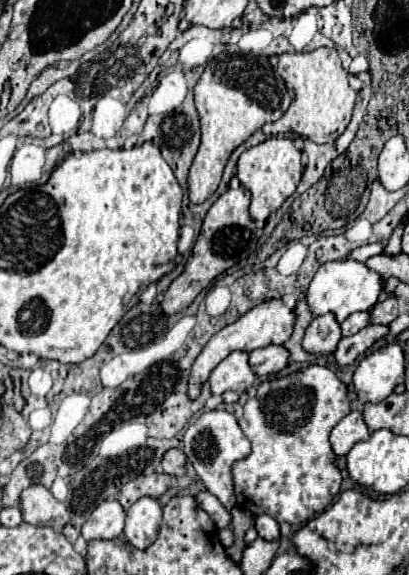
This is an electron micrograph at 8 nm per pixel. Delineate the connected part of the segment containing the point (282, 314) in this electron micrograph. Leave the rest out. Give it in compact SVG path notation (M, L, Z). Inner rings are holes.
M268 299L262 301L260 305L256 305L254 309L250 309L248 313L244 313L238 321L226 325L224 329L220 329L210 341L208 345L202 349L202 353L198 355L194 367L192 367L192 377L190 377L190 391L188 395L192 399L196 399L200 395L200 383L204 383L210 377L210 371L224 359L228 357L232 351L240 349L240 351L254 351L258 347L268 347L268 345L284 345L288 341L288 337L292 335L296 317L292 317L288 313L288 307L284 305L282 299Z

